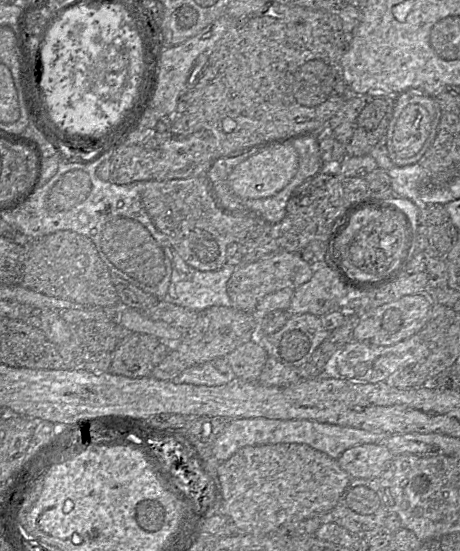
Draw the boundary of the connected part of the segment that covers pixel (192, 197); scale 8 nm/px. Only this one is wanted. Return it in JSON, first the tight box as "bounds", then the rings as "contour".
{"bounds":[143,176,257,271],"contour":[[[203,176],[173,179],[165,181],[148,181],[143,192],[143,205],[155,227],[164,233],[181,258],[191,267],[201,271],[213,271],[226,263],[228,246],[233,242],[242,242],[249,232],[253,232],[257,221],[247,216],[230,216],[223,214],[214,204]]]}

